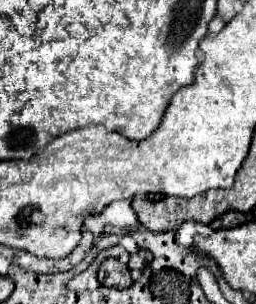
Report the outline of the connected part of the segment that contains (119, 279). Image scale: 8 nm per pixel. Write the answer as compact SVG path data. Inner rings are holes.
M107 258L99 266L97 278L99 278L99 284L113 286L113 288L125 288L133 282L131 274L129 274L129 268L123 262L119 262L117 258Z

